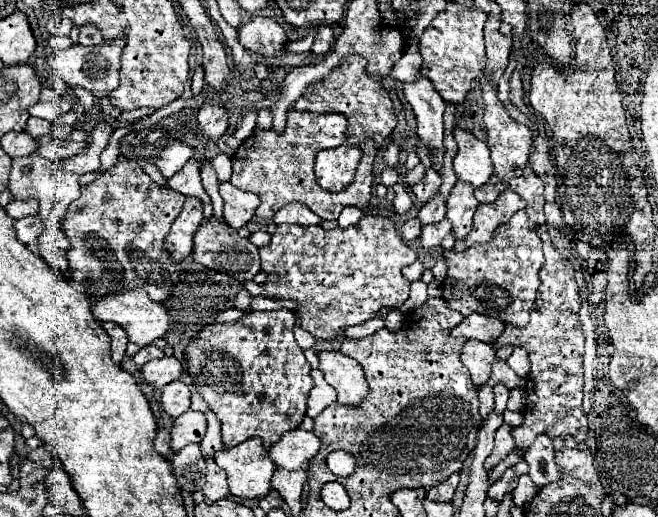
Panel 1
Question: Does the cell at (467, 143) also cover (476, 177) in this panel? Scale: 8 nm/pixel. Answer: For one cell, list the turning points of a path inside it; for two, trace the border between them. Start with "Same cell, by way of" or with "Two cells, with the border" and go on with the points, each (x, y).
Same cell, by way of (471, 160)

